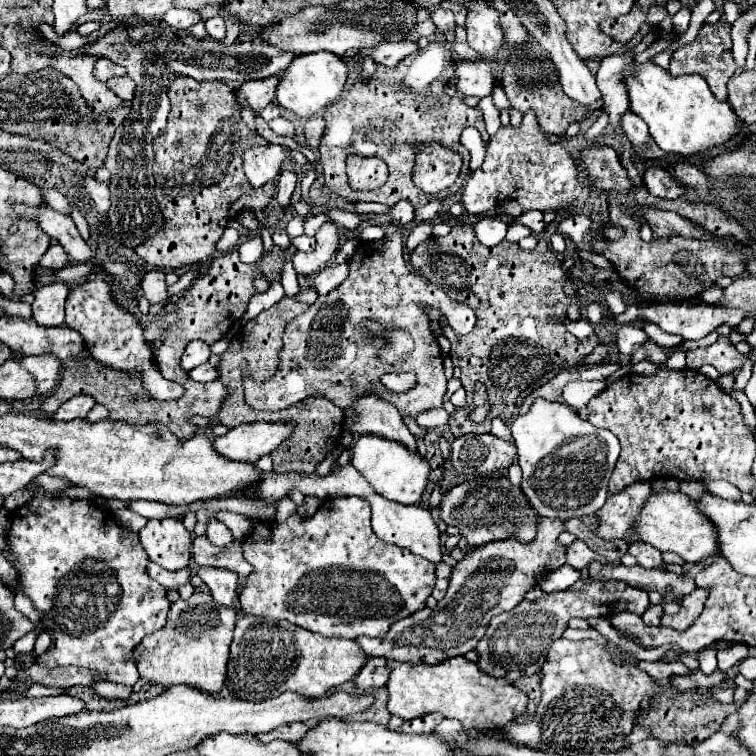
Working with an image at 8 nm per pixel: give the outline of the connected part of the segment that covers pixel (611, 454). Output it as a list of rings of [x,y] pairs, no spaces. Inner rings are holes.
[[[536,399],[526,415],[520,415],[512,421],[510,429],[512,429],[512,437],[516,441],[518,455],[520,455],[518,463],[520,463],[522,473],[524,473],[522,475],[522,489],[524,489],[528,501],[532,503],[532,507],[542,517],[564,521],[564,519],[574,519],[574,517],[582,517],[588,513],[596,513],[598,509],[602,509],[602,505],[606,503],[606,497],[608,497],[608,479],[614,471],[614,463],[618,459],[618,453],[620,453],[618,437],[612,431],[594,427],[590,421],[584,421],[582,417],[578,417],[578,413],[564,403],[550,403],[544,399]],[[578,437],[582,437],[582,447],[570,447],[570,449],[564,447],[572,439],[578,439]],[[554,449],[562,449],[562,459],[556,459],[556,461],[562,461],[562,473],[550,473],[550,471],[544,473],[542,461],[548,455],[552,455]]]

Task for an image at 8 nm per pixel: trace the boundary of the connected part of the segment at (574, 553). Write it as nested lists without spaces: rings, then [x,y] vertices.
[[[574,541],[574,543],[568,547],[568,559],[566,559],[566,563],[572,565],[576,571],[586,569],[586,567],[590,565],[590,561],[598,561],[598,563],[604,563],[604,565],[608,563],[606,557],[594,553],[584,541]]]

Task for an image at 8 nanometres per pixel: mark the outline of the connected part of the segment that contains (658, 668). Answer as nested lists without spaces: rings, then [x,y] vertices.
[[[638,661],[637,665],[663,686],[666,685],[668,677],[671,675],[686,675],[686,673],[689,673],[689,668],[680,661],[671,663]]]

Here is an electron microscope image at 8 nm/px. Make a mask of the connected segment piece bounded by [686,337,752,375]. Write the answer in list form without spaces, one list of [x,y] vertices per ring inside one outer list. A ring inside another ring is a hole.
[[[720,337],[714,345],[706,349],[686,351],[686,367],[700,369],[702,365],[712,365],[720,375],[726,375],[730,373],[730,369],[740,369],[746,357],[752,357],[752,353],[740,355],[736,347],[730,345],[728,337]]]

